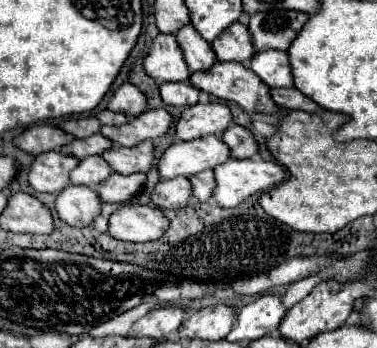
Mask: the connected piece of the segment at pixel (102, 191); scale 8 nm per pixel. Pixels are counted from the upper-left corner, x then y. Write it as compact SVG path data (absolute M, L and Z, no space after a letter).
M113 173L107 177L107 181L99 183L95 191L101 195L101 201L105 203L123 203L135 193L139 193L143 183L145 183L145 173L131 173L131 175Z

